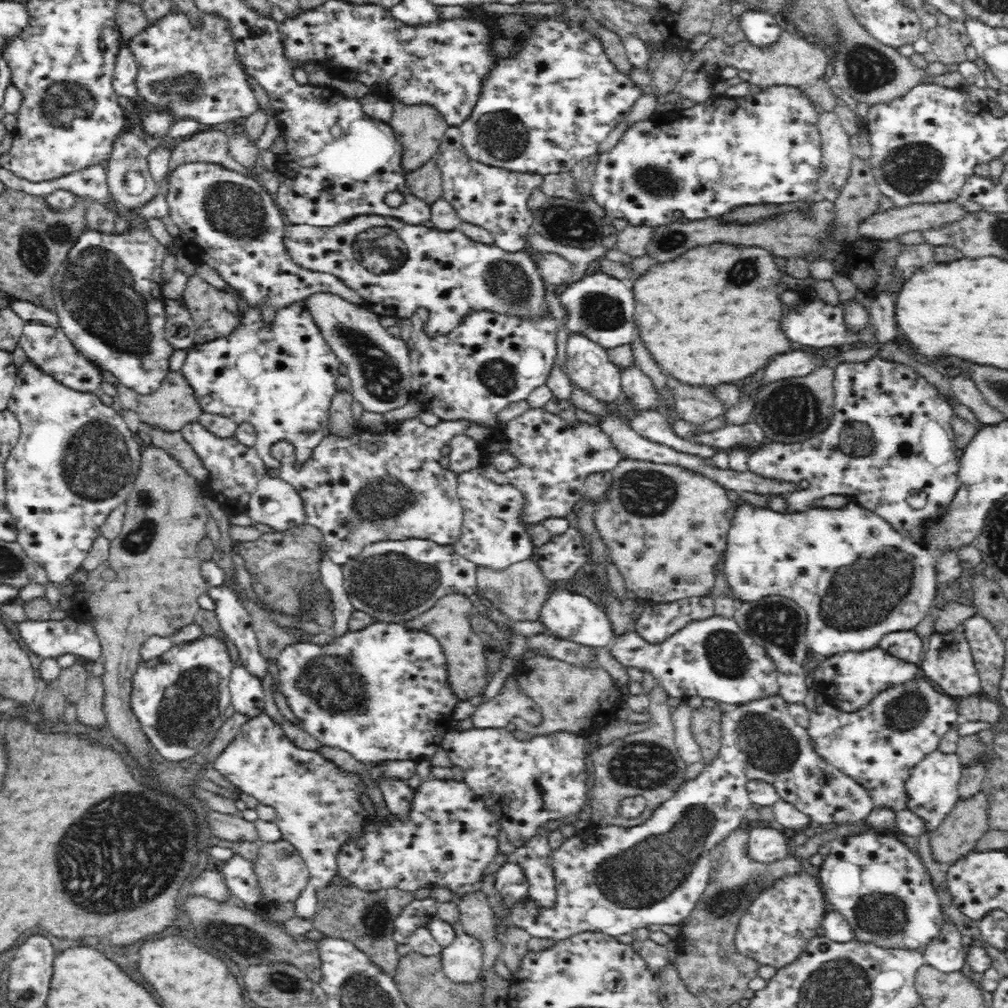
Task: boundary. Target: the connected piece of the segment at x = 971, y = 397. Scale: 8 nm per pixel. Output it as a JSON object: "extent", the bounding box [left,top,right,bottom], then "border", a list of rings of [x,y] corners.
{"extent":[950,376,1007,426],"border":[[[956,376],[950,382],[950,390],[952,397],[962,405],[966,405],[976,417],[987,426],[998,426],[1002,422],[1006,422],[1007,418],[1002,416],[995,408],[984,400],[984,396],[978,392],[976,382],[968,376]]]}

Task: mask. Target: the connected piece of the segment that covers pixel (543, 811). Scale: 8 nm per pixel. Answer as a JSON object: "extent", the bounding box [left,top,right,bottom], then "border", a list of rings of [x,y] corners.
{"extent":[442,728,594,848],"border":[[[505,728],[452,730],[442,743],[454,765],[462,767],[464,782],[480,797],[486,808],[499,820],[508,840],[517,848],[538,836],[547,837],[548,824],[560,818],[580,816],[591,806],[594,778],[586,764],[586,735],[556,732],[535,736],[530,740],[518,740]]]}

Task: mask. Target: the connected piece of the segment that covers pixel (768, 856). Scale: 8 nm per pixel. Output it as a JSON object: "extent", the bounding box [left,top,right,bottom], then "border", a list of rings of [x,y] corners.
{"extent":[750,827,787,862],"border":[[[756,827],[750,832],[750,855],[762,862],[782,858],[787,851],[787,837],[774,828]]]}

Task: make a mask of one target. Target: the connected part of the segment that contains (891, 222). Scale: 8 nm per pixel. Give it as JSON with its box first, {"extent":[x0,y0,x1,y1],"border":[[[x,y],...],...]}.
{"extent":[855,201,966,241],"border":[[[960,201],[950,204],[932,204],[931,206],[916,204],[916,206],[908,208],[881,210],[866,215],[856,223],[855,229],[860,240],[890,241],[900,237],[902,234],[906,234],[906,232],[912,232],[912,230],[925,229],[958,220],[964,214],[966,214],[966,211],[960,207]]]}

